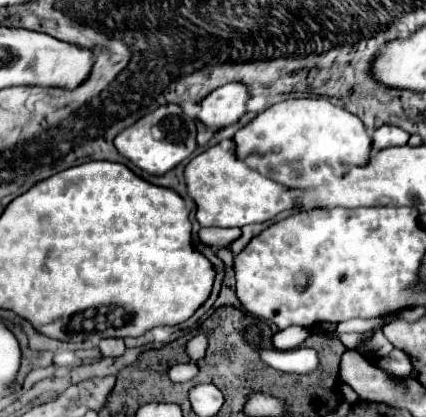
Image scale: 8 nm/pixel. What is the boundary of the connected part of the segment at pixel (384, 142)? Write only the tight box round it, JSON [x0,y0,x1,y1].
[371,125,409,151]

